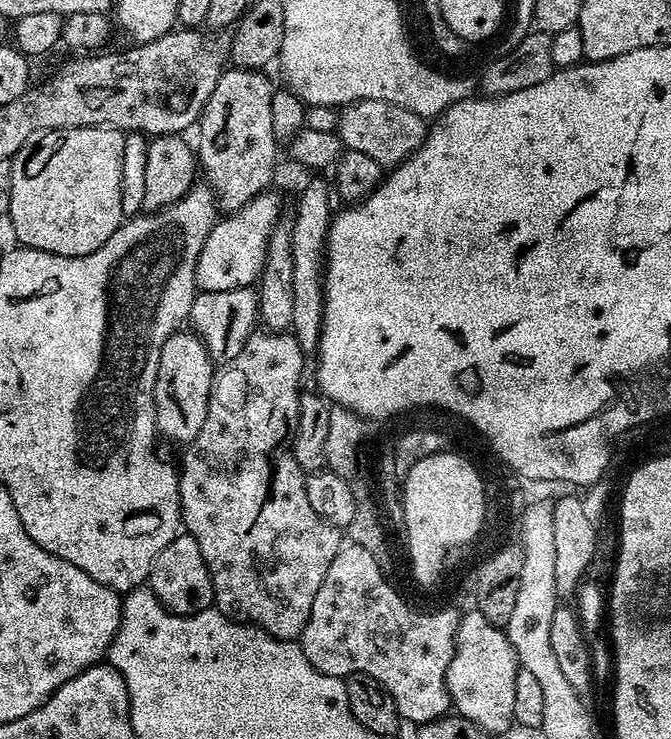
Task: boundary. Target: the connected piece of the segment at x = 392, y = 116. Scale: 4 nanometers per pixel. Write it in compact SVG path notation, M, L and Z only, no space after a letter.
M358 100L339 109L340 121L334 125L340 143L349 152L367 154L380 164L381 169L391 170L412 156L428 137L429 125L425 117L414 114L394 102Z

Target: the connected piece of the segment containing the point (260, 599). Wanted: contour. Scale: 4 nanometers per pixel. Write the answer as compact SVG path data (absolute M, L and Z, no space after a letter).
M267 330L253 331L248 337L246 346L242 346L242 354L238 358L230 358L230 362L219 365L215 369L212 378L212 389L208 395L208 409L206 410L206 422L202 422L202 430L193 438L192 443L187 445L184 456L184 468L180 472L180 514L183 527L187 535L198 542L198 548L202 550L202 558L212 575L212 595L215 607L219 608L226 616L239 620L246 624L255 624L263 628L274 638L279 640L296 640L304 635L304 627L310 618L310 610L314 610L314 596L322 587L326 578L326 570L330 570L330 562L340 552L342 547L341 529L333 524L325 524L306 498L306 486L304 478L306 473L298 466L298 458L294 458L292 438L296 434L296 423L300 413L300 375L304 372L304 359L306 354L301 350L299 343L291 331L269 332Z

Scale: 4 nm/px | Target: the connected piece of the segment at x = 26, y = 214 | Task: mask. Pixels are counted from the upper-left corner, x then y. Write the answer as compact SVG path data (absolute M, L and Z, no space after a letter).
M57 128L45 132L31 146L17 152L12 157L12 189L10 190L10 210L6 213L7 219L12 219L12 232L17 236L19 243L26 248L46 250L50 254L59 256L85 256L94 250L98 250L118 230L125 219L122 210L122 198L120 187L122 186L122 146L124 145L125 133L119 128Z

